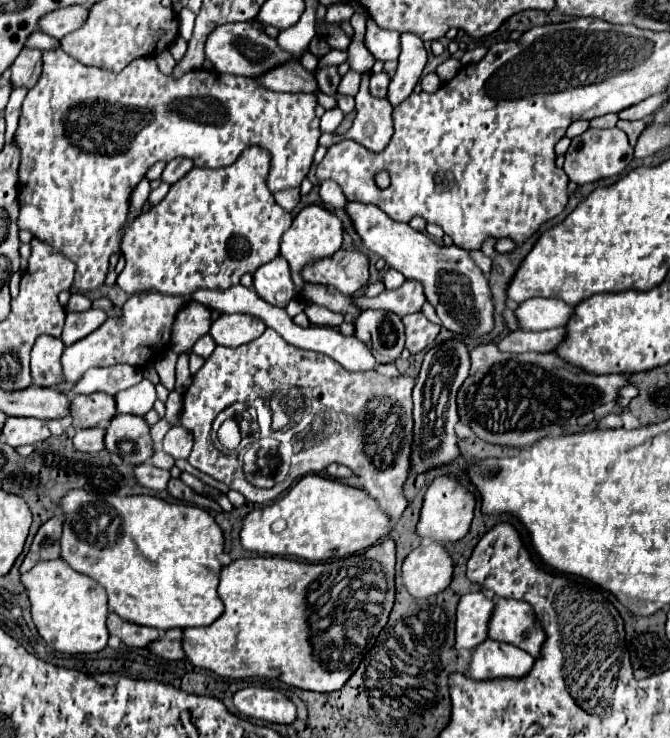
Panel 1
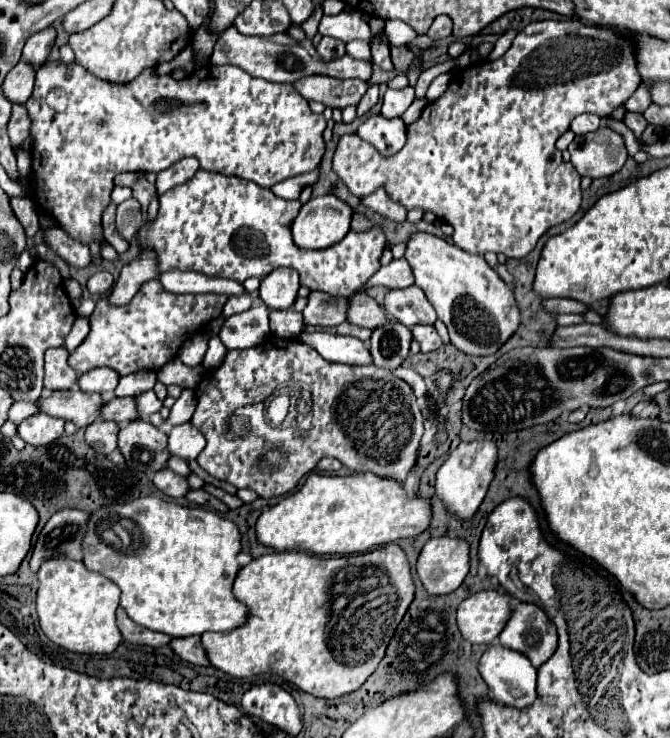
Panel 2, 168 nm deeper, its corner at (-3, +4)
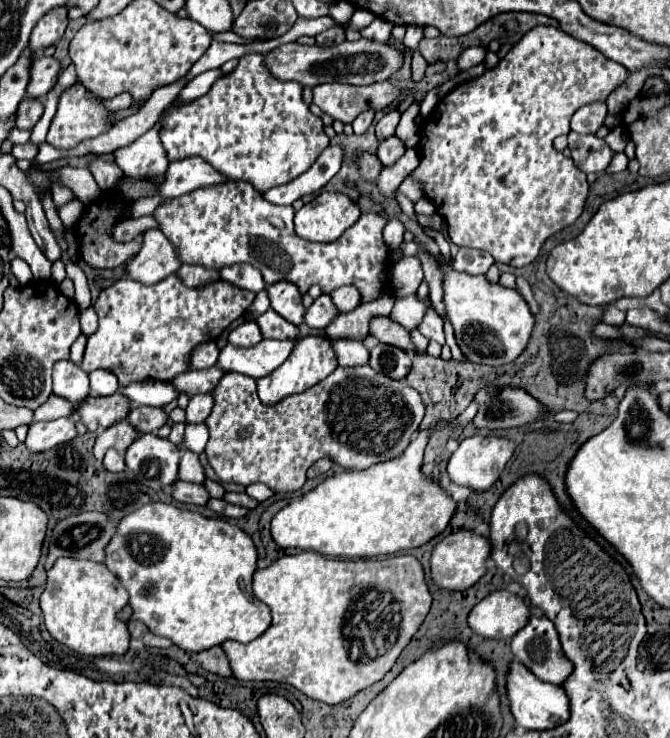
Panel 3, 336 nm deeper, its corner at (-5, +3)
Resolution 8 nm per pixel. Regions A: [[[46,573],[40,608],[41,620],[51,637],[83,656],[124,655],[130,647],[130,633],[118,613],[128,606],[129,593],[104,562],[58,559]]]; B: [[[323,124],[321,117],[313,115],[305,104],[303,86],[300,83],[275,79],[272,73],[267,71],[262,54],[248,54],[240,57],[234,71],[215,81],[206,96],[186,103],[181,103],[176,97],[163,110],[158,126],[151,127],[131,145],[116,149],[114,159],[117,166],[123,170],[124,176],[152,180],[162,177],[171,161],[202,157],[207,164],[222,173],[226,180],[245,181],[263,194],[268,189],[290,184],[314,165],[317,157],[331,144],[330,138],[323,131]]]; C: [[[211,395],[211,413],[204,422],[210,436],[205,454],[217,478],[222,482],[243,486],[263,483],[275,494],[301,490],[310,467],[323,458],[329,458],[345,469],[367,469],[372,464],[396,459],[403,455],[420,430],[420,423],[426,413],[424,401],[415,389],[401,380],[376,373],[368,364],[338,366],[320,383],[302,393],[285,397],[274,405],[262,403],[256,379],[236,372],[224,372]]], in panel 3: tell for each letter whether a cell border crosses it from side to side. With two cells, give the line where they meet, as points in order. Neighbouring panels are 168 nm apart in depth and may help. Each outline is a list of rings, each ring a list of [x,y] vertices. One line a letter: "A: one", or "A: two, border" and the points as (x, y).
A: one
B: two, border (158, 126), (159, 143), (164, 148), (166, 158), (169, 161)
C: one

